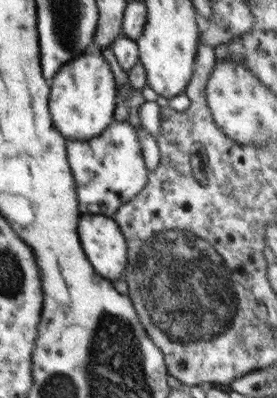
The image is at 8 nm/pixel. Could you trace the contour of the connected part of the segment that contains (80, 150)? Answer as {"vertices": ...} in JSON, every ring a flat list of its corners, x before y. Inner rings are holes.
{"vertices":[[114,120,102,135,94,136,88,141,66,140,67,160,75,181,78,210,82,215,104,215,112,218,120,206,145,189,149,171,144,165,140,141,133,129,128,121]]}

